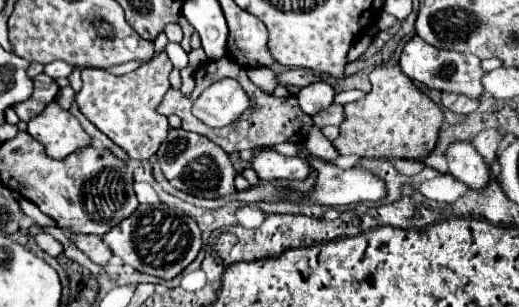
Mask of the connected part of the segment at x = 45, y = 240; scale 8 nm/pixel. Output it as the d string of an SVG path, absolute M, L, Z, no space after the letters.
M37 233L37 235L35 235L35 243L37 243L45 253L49 253L49 255L53 255L53 257L57 257L57 255L61 253L61 245L59 245L51 235L47 235L47 233Z

